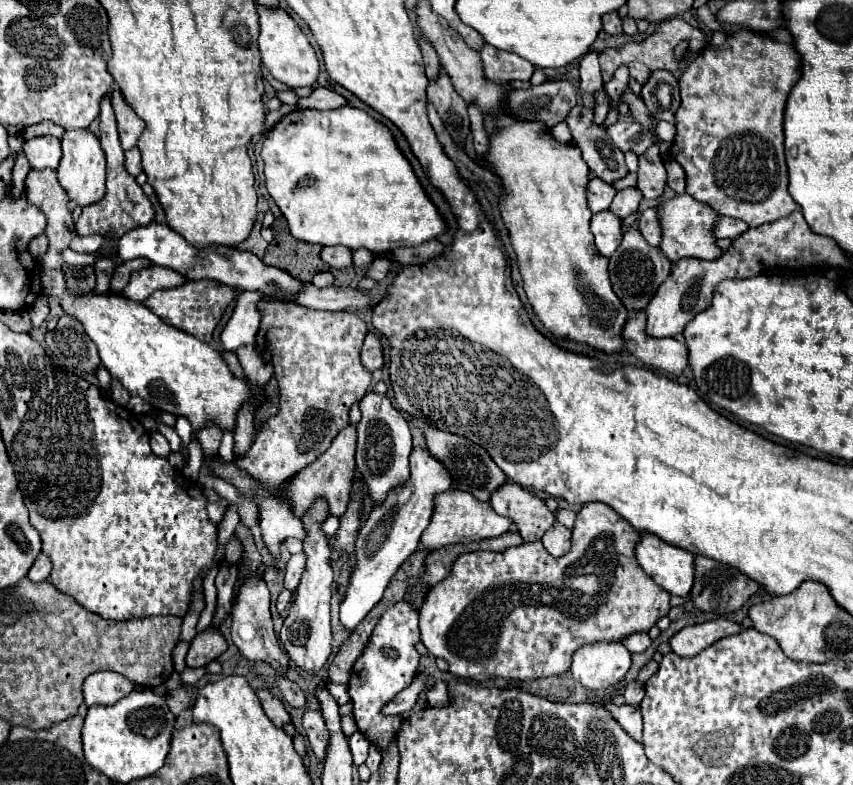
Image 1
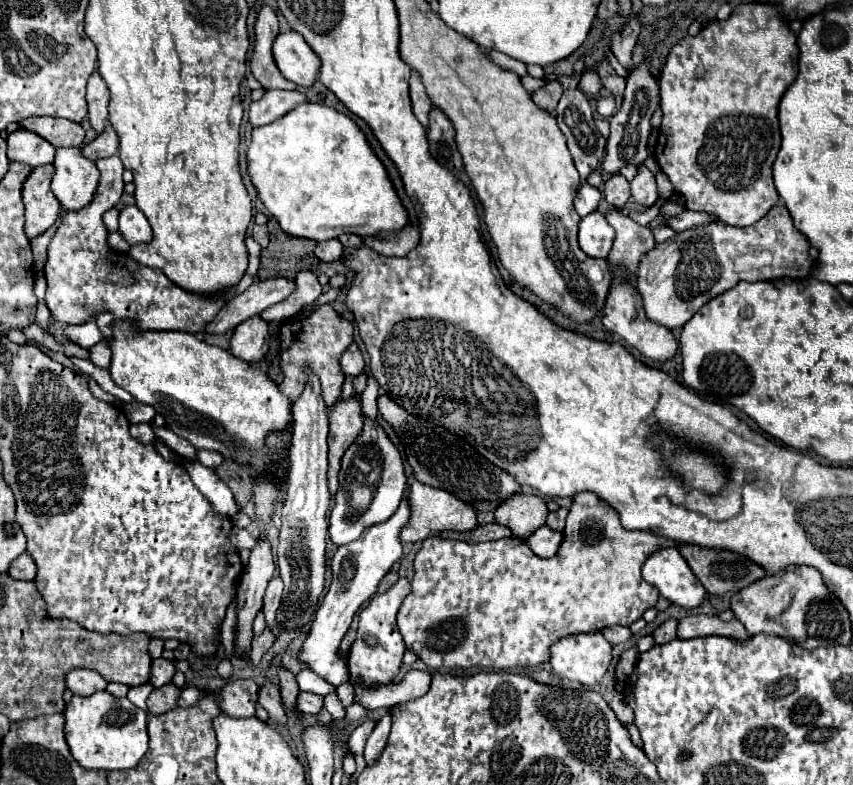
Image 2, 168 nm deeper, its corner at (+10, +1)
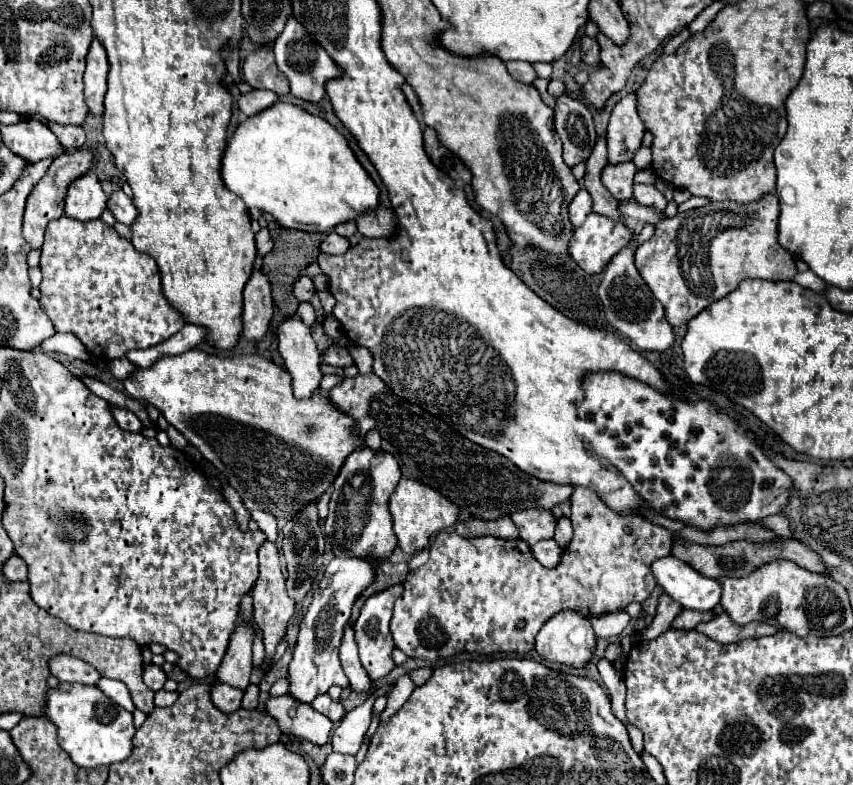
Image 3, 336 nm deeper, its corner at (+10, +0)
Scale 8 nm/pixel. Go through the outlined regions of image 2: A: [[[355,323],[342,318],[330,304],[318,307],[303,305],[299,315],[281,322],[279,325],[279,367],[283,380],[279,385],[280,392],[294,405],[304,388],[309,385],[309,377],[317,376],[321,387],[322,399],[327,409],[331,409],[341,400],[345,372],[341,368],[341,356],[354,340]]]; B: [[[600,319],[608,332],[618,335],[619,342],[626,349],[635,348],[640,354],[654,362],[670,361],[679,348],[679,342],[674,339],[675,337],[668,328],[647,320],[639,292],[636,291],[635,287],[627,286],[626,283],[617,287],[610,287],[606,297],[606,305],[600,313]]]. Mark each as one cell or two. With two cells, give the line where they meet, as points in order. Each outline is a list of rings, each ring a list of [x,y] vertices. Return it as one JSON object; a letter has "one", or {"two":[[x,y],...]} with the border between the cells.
{"A":"one","B":"one"}

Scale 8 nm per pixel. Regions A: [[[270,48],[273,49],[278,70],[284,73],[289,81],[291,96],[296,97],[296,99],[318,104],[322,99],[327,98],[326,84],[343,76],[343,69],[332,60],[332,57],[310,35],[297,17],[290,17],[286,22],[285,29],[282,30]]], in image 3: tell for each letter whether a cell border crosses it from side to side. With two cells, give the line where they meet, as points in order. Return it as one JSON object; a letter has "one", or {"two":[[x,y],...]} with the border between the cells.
{"A":"one"}

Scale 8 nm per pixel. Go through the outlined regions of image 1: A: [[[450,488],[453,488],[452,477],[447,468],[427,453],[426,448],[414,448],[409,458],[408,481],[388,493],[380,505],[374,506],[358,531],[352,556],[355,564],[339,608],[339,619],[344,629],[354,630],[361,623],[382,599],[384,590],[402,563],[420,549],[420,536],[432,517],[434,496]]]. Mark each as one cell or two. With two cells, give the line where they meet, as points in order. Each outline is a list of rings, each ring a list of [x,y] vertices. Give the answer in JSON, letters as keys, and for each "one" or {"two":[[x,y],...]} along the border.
{"A":"one"}

